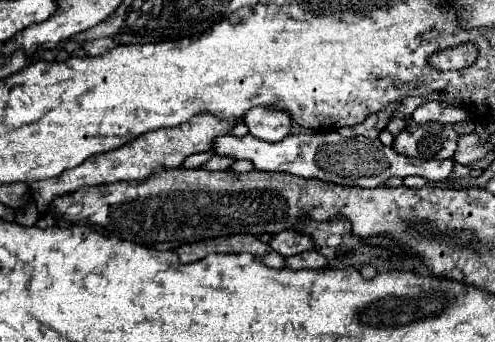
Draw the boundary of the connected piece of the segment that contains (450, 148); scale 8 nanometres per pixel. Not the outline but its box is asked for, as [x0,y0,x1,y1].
[393,122,475,160]

